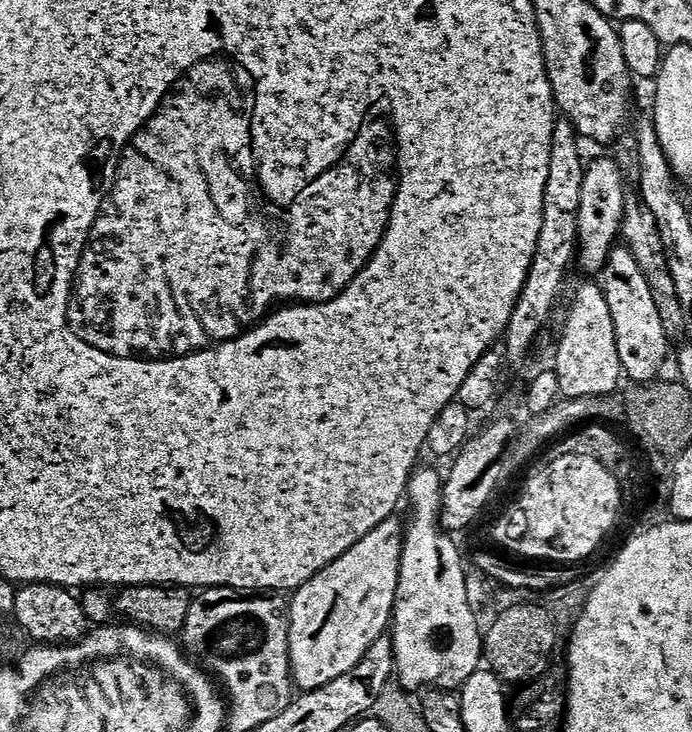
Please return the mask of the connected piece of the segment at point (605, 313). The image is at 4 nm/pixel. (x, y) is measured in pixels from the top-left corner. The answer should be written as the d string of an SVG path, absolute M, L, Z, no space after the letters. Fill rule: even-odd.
M597 283L584 284L577 290L564 324L552 370L557 376L559 395L563 399L596 397L619 391L618 382L622 380L623 368L618 358L614 322L603 289Z

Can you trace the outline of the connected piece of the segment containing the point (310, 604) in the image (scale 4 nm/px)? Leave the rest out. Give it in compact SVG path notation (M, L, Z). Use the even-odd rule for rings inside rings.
M393 514L384 520L366 538L362 538L346 554L327 564L313 580L307 580L295 589L288 608L288 665L292 668L292 683L297 689L309 690L326 686L348 670L353 670L369 650L371 644L385 635L392 619L392 607L396 605L398 574L404 549L405 521Z

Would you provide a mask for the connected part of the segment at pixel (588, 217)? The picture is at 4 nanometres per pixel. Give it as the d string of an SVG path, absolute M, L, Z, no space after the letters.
M604 156L601 160L587 161L582 178L582 198L578 206L578 226L576 227L578 264L580 260L582 271L603 273L606 258L621 235L625 189L626 183L620 174L620 168L610 157Z

